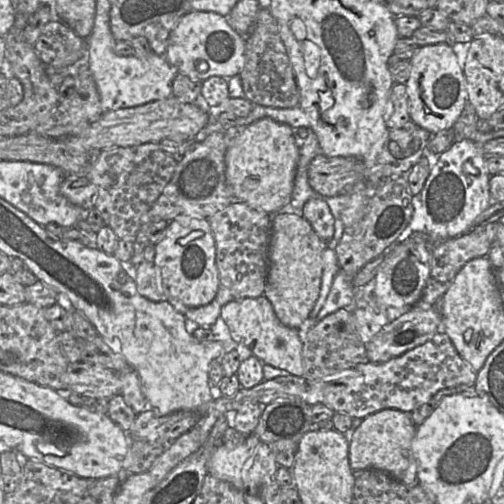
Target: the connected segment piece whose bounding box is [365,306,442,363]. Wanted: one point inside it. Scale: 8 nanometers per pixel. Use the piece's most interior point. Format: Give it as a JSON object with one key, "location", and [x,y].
{"location":[415,326]}

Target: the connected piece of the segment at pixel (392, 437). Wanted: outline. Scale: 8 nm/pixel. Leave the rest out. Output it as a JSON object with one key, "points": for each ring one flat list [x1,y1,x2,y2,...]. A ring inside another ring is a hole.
{"points":[[383,409,362,419,349,440,349,464,353,471,376,469,383,471,405,485,417,485,417,463,412,441,417,426,411,414,397,409]]}

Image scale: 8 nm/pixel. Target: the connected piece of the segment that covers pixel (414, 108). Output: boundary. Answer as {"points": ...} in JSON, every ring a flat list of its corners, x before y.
{"points":[[446,42,425,45,419,47,410,59,406,82,410,120,431,134,452,128,467,102,464,71,458,64,452,45]]}

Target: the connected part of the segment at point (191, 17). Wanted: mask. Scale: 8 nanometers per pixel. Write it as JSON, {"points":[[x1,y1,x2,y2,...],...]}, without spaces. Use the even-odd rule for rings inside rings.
{"points":[[190,10,181,17,170,33,164,58,175,67,177,74,185,75,193,82,201,84,203,80,212,76,229,80,239,75,245,63,245,50,246,38,231,28,226,16],[197,69,205,73,199,73]]}

